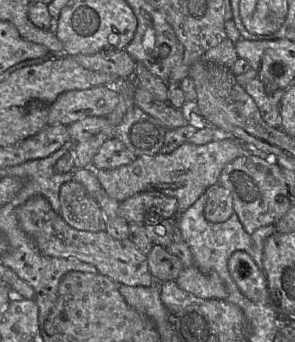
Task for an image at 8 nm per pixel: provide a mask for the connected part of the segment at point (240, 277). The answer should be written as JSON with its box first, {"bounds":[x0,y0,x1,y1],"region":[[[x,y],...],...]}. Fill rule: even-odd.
{"bounds":[228,252,269,302],"region":[[[234,252],[229,258],[228,268],[232,279],[246,298],[254,302],[269,302],[266,275],[247,252]]]}

